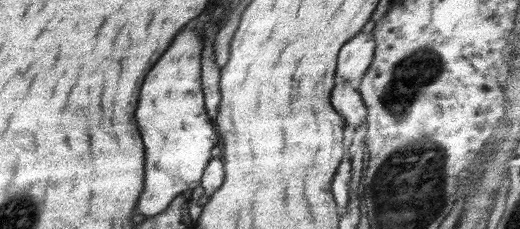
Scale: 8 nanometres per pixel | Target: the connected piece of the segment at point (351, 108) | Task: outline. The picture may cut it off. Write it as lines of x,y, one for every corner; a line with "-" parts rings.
349,81
335,84
331,92
331,104
343,116
347,126
357,129
366,119
365,104
359,91
349,85

